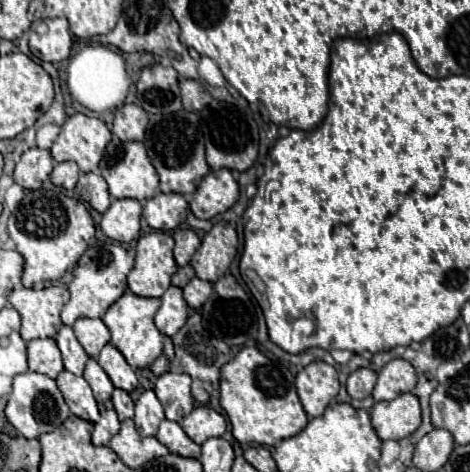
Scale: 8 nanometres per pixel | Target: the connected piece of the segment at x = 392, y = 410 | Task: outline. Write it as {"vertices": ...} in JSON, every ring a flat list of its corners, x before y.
{"vertices":[[402,393,392,401,378,401,370,411,376,435,400,441,420,427,420,403,412,393]]}

